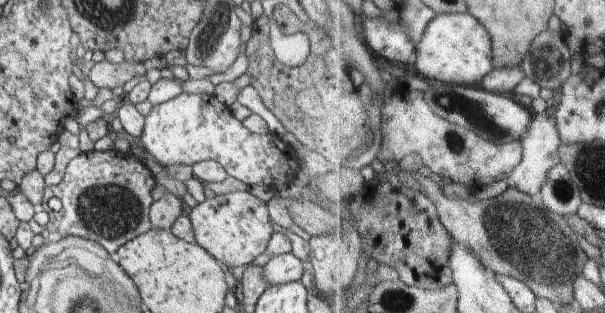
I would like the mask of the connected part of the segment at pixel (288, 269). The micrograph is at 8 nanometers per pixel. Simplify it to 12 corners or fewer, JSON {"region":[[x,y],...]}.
{"region":[[292,253],[263,266],[270,286],[307,280],[307,265]]}

